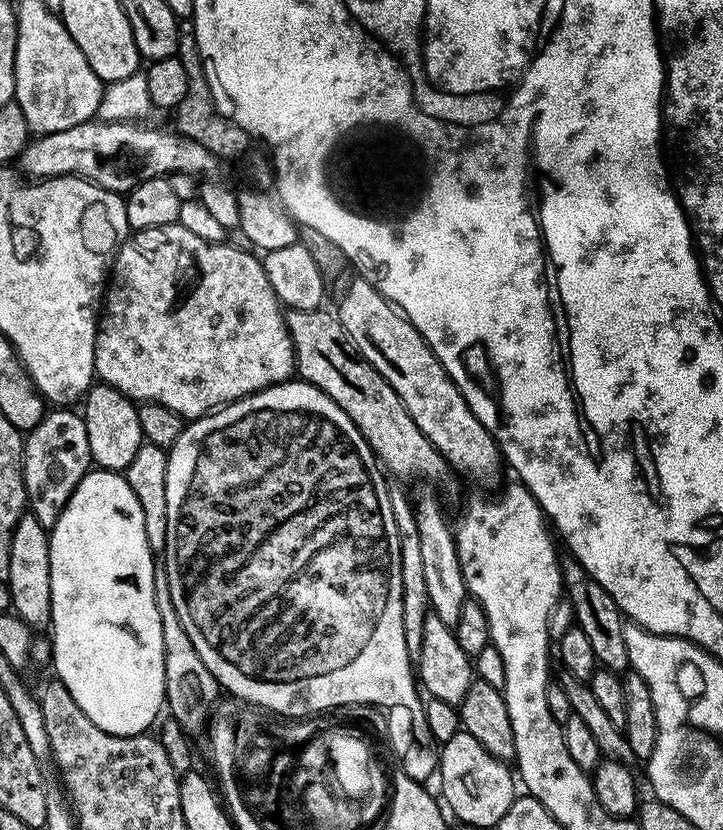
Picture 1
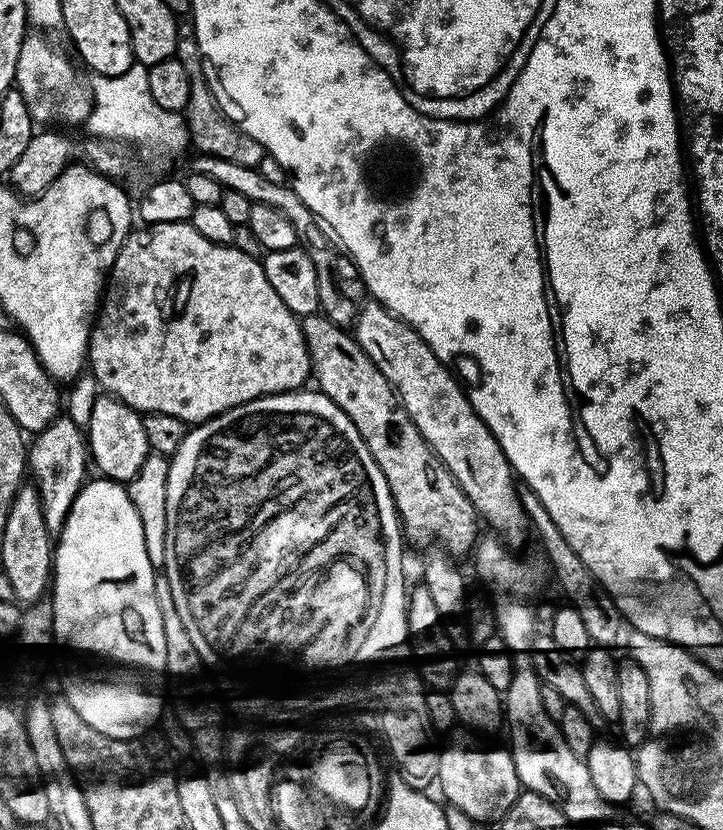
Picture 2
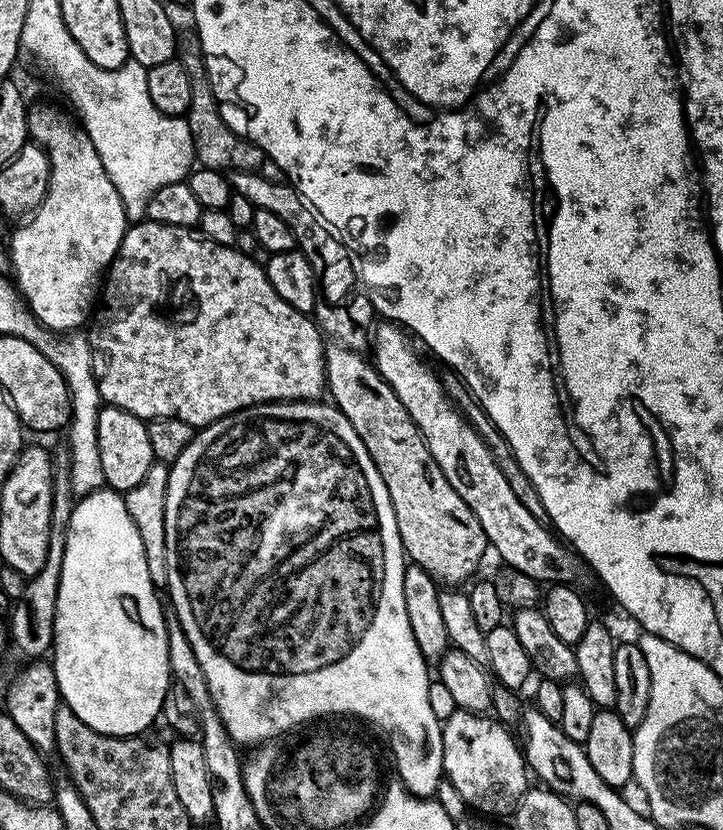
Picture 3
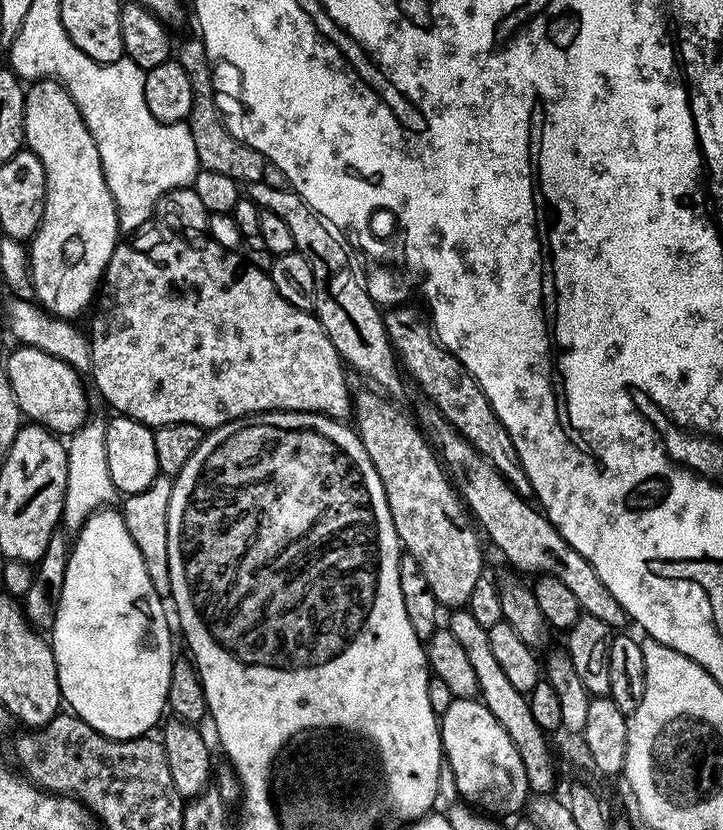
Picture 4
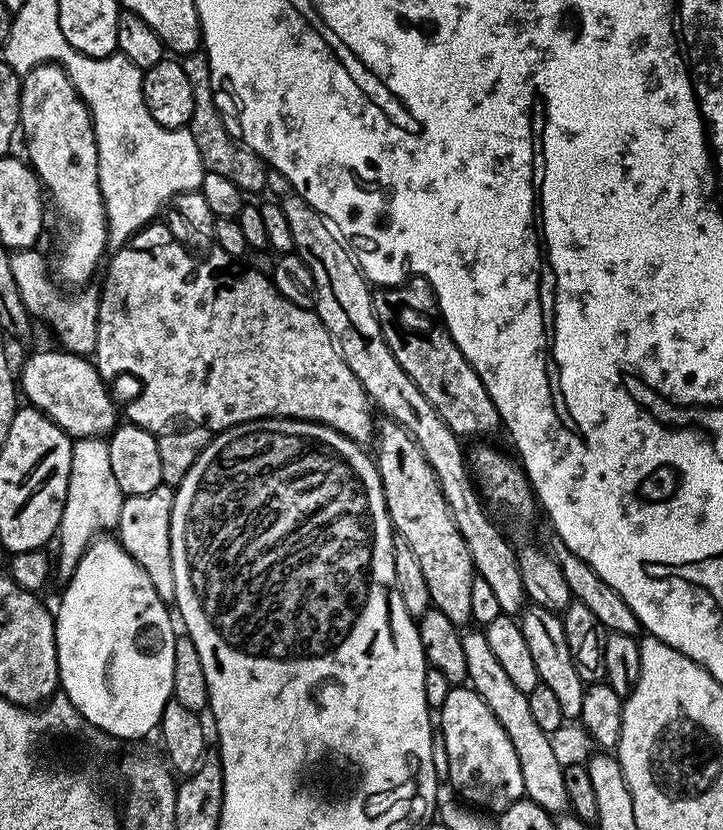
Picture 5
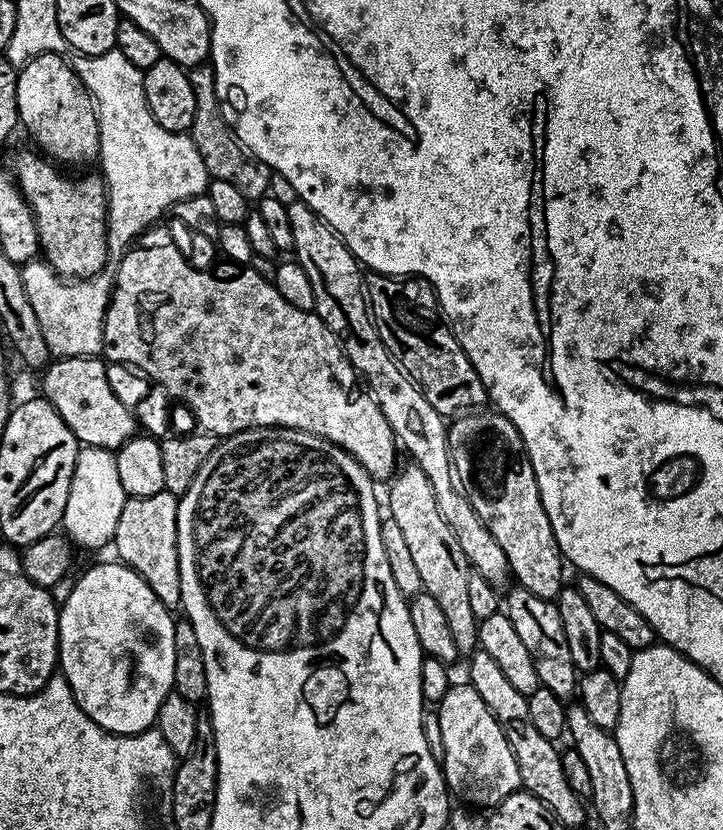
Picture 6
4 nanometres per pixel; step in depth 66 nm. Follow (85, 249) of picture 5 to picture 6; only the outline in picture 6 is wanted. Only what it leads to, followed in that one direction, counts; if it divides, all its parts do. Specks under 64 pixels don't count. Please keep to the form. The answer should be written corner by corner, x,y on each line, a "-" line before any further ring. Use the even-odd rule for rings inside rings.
44,52
19,69
18,114
37,149
57,165
88,164
100,155
100,123
87,86
63,55

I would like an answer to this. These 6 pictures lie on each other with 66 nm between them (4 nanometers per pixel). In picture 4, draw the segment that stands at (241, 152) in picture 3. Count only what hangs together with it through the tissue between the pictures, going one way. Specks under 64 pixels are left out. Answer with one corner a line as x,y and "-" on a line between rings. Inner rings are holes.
203,39
179,41
175,60
180,63
182,70
190,74
190,86
194,86
194,106
188,115
187,125
190,138
194,138
194,150
198,150
198,162
203,170
214,170
214,174
226,174
226,178
234,178
241,186
259,184
265,179
264,168
266,161
258,150
243,144
234,134
230,134
220,108
216,105
216,89
212,87
212,65
208,59
208,51

